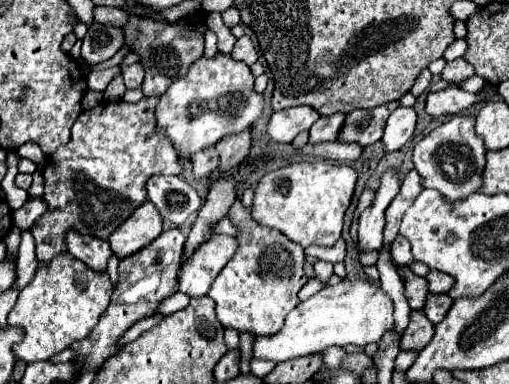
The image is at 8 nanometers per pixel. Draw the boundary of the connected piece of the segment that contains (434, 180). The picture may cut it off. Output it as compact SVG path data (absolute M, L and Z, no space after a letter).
M454 115L450 121L442 123L426 137L422 137L414 147L414 169L424 179L422 185L430 189L438 189L446 199L458 201L476 193L482 185L482 169L484 169L484 141L474 133L474 117L472 115Z

